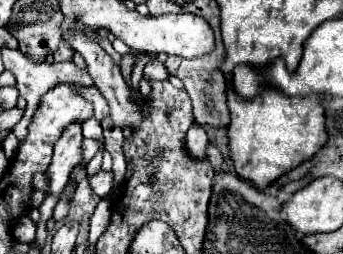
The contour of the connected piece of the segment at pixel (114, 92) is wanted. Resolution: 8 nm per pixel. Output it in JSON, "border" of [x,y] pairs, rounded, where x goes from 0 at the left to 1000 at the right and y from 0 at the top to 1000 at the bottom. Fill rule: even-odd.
{"border":[[[198,79],[181,87],[181,142],[187,142],[192,157],[204,157],[204,173],[210,173],[210,189],[216,189],[222,205],[233,205],[233,213],[245,220],[245,236],[251,236],[251,252],[257,252],[257,291],[262,291],[268,315],[280,323],[280,346],[297,362],[297,378],[315,394],[327,480],[332,480],[344,504],[379,496],[379,504],[391,512],[397,496],[408,496],[408,480],[420,480],[420,425],[414,425],[414,409],[397,402],[397,386],[385,386],[379,346],[367,339],[356,291],[350,291],[350,268],[344,268],[344,260],[332,252],[332,236],[286,181],[286,157],[257,157],[257,150],[239,142],[239,134],[204,142],[204,134],[198,134],[204,110],[210,110],[210,94],[198,94]]]}

